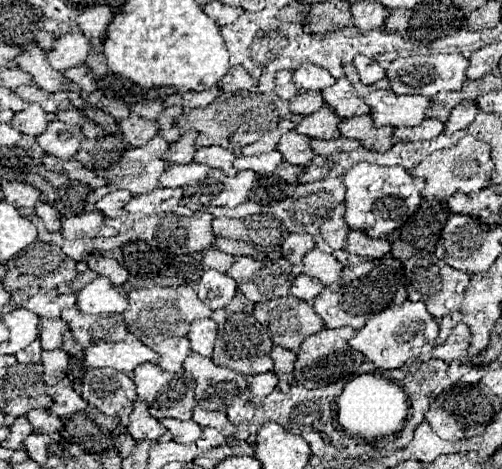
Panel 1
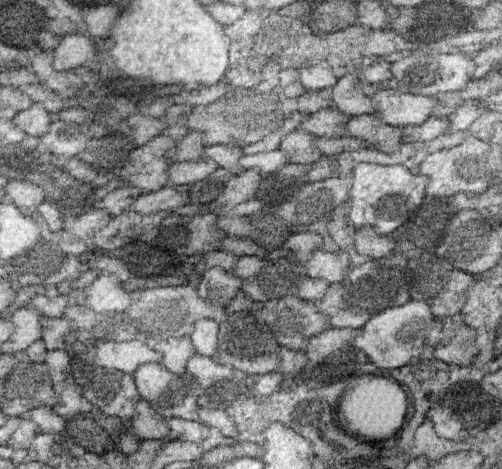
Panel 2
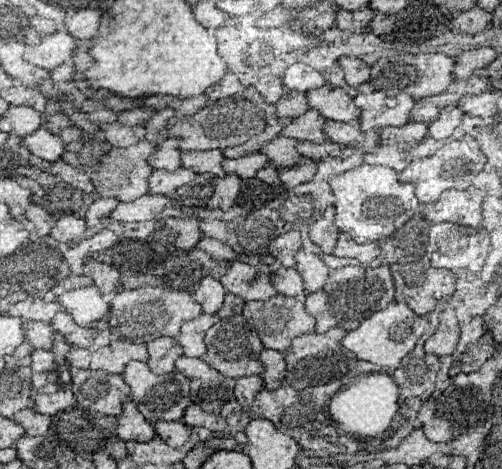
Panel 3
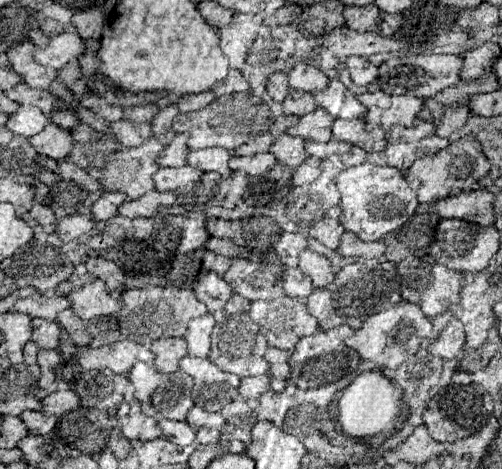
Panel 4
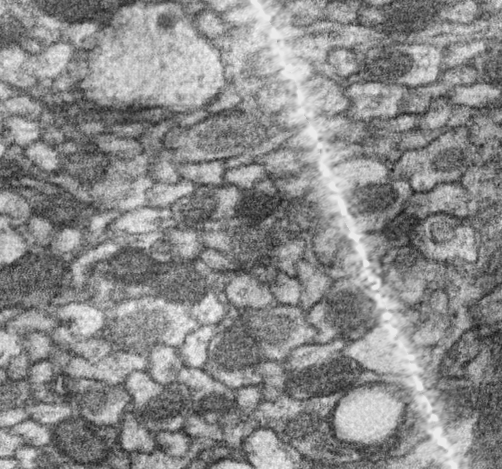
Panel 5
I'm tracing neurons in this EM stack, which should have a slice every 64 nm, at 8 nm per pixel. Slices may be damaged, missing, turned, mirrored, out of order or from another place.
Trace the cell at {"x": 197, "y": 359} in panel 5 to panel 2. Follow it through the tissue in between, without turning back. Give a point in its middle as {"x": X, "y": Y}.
{"x": 206, "y": 341}

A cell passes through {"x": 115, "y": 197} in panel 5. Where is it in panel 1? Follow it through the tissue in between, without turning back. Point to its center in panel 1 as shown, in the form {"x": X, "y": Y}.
{"x": 139, "y": 170}

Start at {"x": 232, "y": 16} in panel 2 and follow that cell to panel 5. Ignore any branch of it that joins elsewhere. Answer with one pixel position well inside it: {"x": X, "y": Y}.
{"x": 208, "y": 24}

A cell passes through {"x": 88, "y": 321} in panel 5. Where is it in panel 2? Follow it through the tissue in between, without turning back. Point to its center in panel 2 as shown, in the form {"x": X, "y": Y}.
{"x": 107, "y": 294}

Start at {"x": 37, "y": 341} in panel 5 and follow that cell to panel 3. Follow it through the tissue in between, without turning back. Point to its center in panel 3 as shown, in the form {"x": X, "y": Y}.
{"x": 41, "y": 334}

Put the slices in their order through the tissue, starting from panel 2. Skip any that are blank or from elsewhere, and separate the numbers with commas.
2, 1, 4, 3, 5

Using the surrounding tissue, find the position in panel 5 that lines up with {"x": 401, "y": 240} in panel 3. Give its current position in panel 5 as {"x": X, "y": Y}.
{"x": 396, "y": 230}

